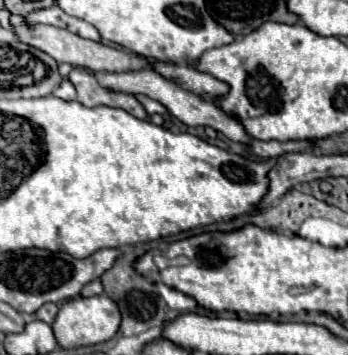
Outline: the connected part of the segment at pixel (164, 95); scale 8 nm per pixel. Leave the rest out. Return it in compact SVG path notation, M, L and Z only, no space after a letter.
M144 69L144 71L122 71L122 73L108 73L108 71L98 71L96 75L96 81L108 89L108 91L118 91L118 93L130 93L130 95L146 95L150 99L156 99L160 101L162 105L168 107L168 111L178 117L182 123L186 125L210 125L214 127L216 131L220 131L222 135L226 135L228 139L232 141L238 141L238 143L250 143L252 137L244 131L244 127L240 127L240 123L236 123L236 119L228 119L228 115L224 115L224 111L220 111L220 107L216 107L214 103L210 101L204 101L184 89L180 89L178 85L174 85L172 81L164 79L162 75L158 75L156 71L152 69Z

